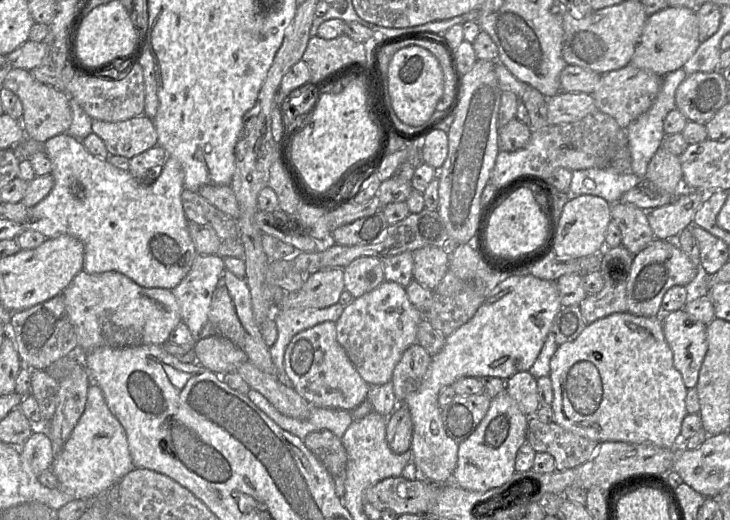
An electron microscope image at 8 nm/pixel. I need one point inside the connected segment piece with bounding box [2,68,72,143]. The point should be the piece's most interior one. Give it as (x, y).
(46, 110)

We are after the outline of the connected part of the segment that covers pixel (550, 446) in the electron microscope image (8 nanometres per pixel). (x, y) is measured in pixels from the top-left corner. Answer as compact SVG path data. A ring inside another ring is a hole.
M536 416L527 417L526 443L535 452L553 456L557 471L583 464L597 451L597 441L569 432L555 422L543 423Z

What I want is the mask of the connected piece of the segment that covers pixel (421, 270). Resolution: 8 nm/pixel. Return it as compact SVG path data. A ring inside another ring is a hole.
M435 246L413 251L413 280L429 290L435 289L449 270L450 252Z

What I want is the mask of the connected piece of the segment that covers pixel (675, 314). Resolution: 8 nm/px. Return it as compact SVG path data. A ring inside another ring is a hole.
M683 308L662 314L665 339L673 352L673 363L687 389L696 387L708 350L707 325Z

